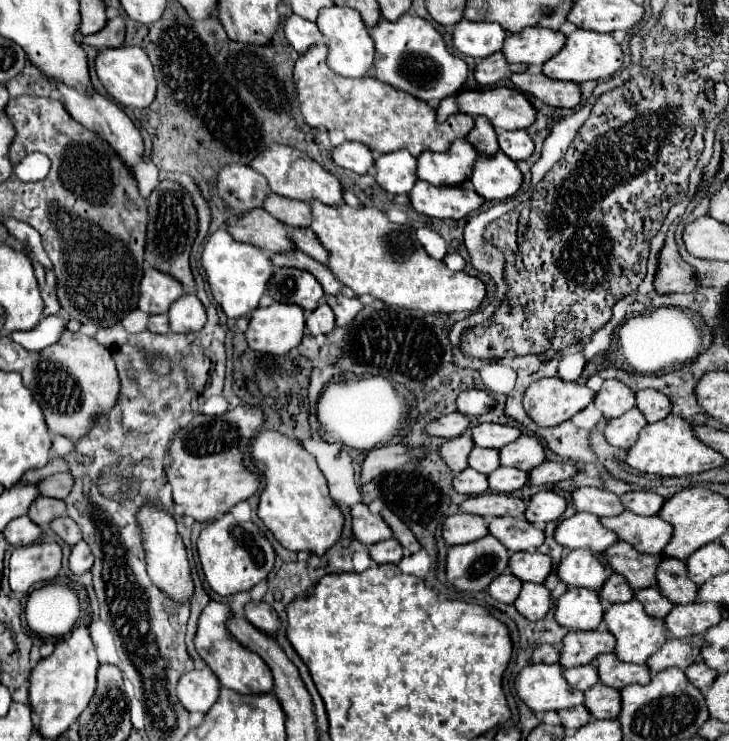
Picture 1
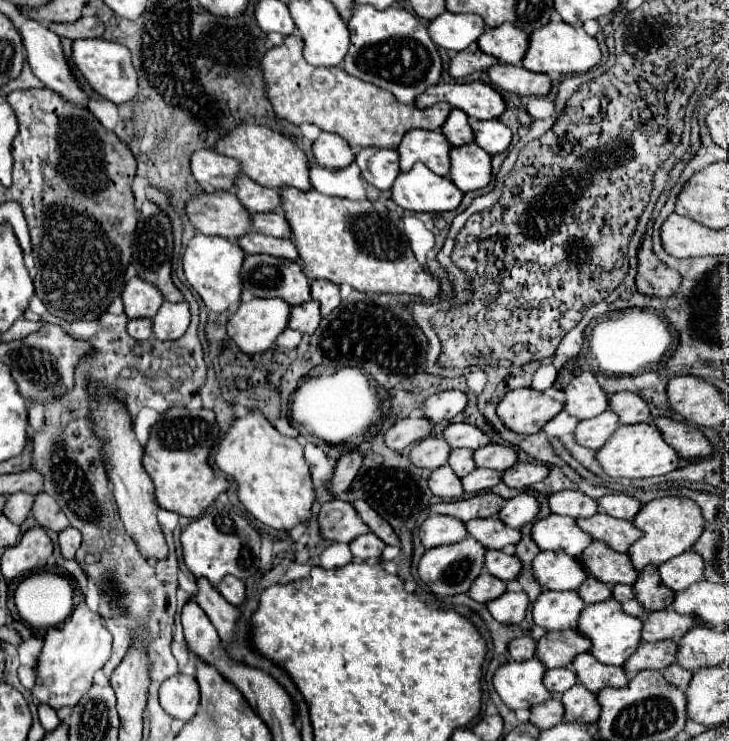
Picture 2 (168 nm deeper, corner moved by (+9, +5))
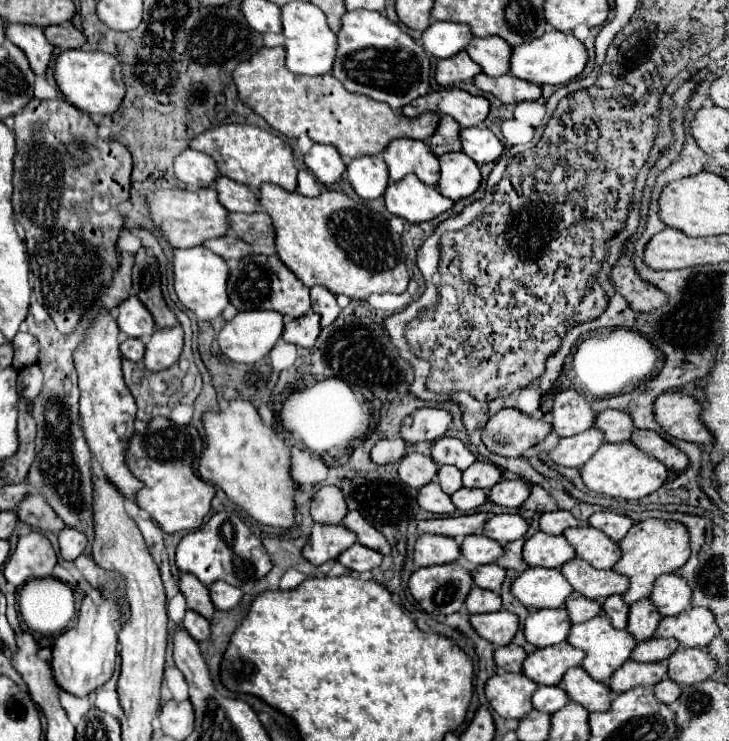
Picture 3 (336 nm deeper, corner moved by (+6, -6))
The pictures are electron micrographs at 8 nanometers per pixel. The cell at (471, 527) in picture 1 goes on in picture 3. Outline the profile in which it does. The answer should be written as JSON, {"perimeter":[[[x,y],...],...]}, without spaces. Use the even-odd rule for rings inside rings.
{"perimeter":[[[421,534],[415,544],[415,564],[421,566],[435,566],[447,564],[461,556],[461,548],[455,538],[441,536],[441,534]]]}

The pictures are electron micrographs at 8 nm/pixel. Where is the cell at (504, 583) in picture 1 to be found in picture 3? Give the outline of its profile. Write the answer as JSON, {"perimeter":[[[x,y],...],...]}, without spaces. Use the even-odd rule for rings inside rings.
{"perimeter":[[[473,586],[467,600],[469,614],[483,614],[483,612],[497,612],[501,610],[501,596],[491,590],[483,590],[479,586]]]}

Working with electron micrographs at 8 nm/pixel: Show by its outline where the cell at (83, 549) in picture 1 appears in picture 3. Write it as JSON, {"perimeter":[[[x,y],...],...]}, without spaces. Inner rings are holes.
{"perimeter":[[[63,528],[59,532],[59,548],[65,560],[75,560],[77,556],[81,556],[85,546],[87,546],[87,538],[83,536],[83,532],[75,532],[73,528]]]}

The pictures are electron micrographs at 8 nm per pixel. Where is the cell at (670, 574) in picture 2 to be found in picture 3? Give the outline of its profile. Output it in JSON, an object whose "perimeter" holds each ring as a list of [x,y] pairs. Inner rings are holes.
{"perimeter":[[[663,574],[655,580],[651,600],[661,616],[675,616],[691,606],[691,586],[679,574]]]}

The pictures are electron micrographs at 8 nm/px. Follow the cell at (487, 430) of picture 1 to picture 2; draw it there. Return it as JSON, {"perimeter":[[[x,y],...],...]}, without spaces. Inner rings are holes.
{"perimeter":[[[450,423],[442,431],[442,437],[444,437],[444,441],[448,441],[448,445],[452,449],[466,447],[466,449],[472,449],[472,451],[488,445],[488,441],[490,441],[478,427],[474,427],[470,423]]]}

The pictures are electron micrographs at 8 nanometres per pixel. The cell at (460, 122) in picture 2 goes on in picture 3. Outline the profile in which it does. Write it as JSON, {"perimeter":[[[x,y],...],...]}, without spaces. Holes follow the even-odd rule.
{"perimeter":[[[441,116],[439,130],[431,136],[431,150],[435,156],[443,156],[443,152],[459,152],[461,150],[461,138],[459,138],[461,126],[451,116]]]}

